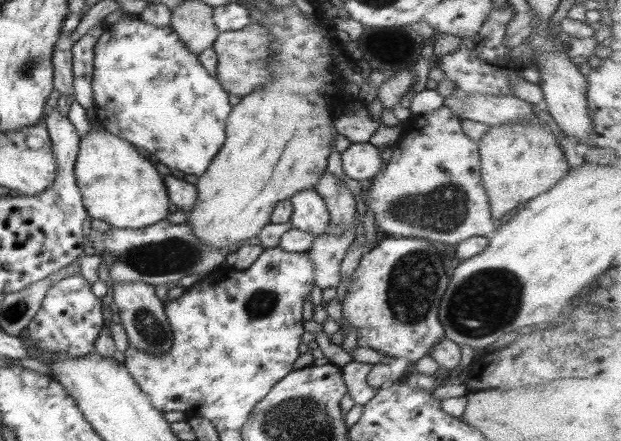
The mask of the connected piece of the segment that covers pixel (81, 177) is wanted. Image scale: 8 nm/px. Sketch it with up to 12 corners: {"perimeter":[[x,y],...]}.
{"perimeter":[[104,124],[72,167],[92,219],[136,229],[167,217],[155,165]]}

